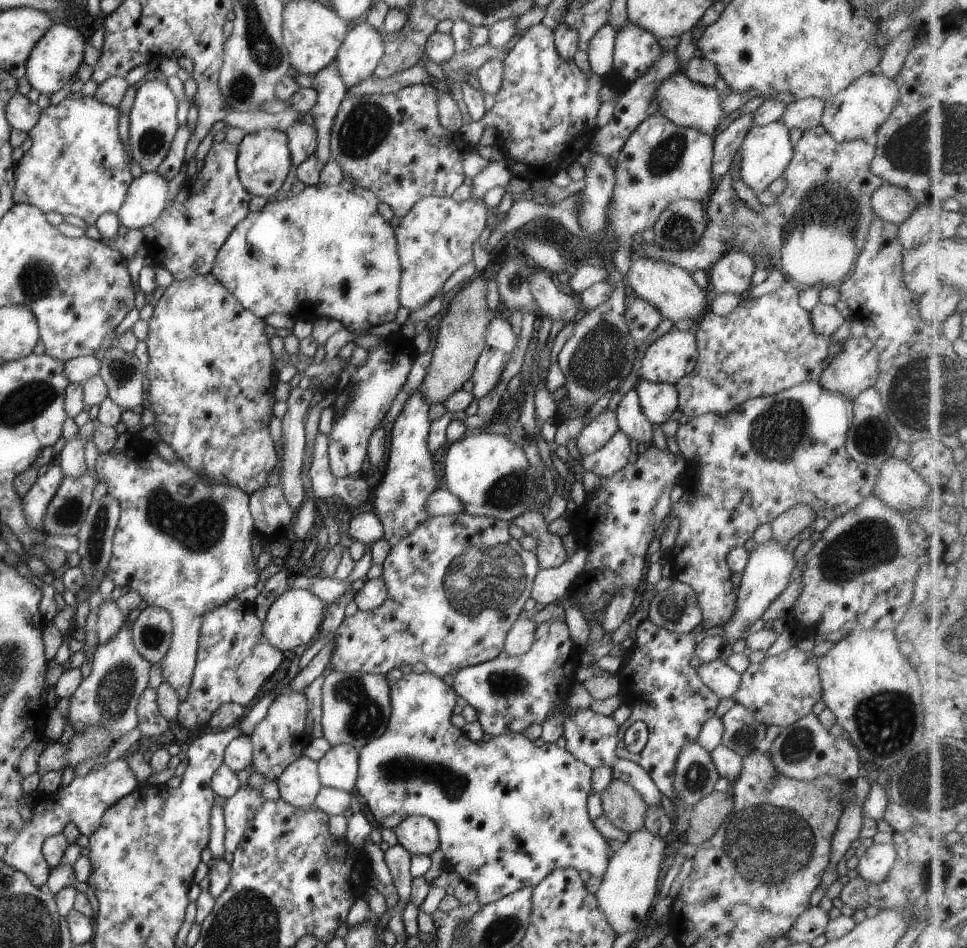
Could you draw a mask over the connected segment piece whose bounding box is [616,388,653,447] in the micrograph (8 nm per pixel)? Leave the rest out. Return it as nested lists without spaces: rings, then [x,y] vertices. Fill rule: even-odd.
[[[634,388],[623,396],[617,412],[619,430],[646,447],[652,446],[652,424],[642,413],[638,394]]]

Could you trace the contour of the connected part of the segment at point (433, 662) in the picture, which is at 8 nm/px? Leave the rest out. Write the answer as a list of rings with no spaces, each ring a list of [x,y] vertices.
[[[472,514],[439,515],[418,524],[414,532],[410,532],[406,538],[400,540],[398,544],[391,547],[390,553],[382,564],[382,580],[386,582],[387,596],[383,604],[370,611],[358,611],[354,616],[344,618],[336,630],[336,640],[334,640],[334,652],[330,656],[330,663],[334,671],[342,673],[362,672],[365,674],[386,675],[393,668],[402,668],[407,665],[415,665],[422,662],[431,674],[443,679],[444,676],[454,677],[464,668],[478,665],[486,661],[493,660],[499,656],[504,649],[505,640],[510,628],[519,620],[518,616],[522,612],[527,600],[531,598],[534,578],[539,572],[538,558],[534,551],[526,551],[518,540],[510,536],[508,532],[509,524],[502,520],[491,517],[472,516]]]

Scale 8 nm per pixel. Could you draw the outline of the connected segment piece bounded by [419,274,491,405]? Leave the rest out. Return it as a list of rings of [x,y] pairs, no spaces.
[[[476,274],[473,279],[466,288],[456,294],[440,324],[432,363],[419,388],[430,405],[442,405],[454,392],[461,390],[464,383],[472,377],[478,358],[483,352],[485,331],[491,320],[485,299],[487,284],[480,274]]]

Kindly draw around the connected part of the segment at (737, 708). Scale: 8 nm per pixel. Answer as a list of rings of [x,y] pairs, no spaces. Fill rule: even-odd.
[[[742,704],[732,706],[721,720],[725,729],[721,744],[735,754],[746,757],[750,752],[765,747],[769,726],[756,721],[753,713]]]

